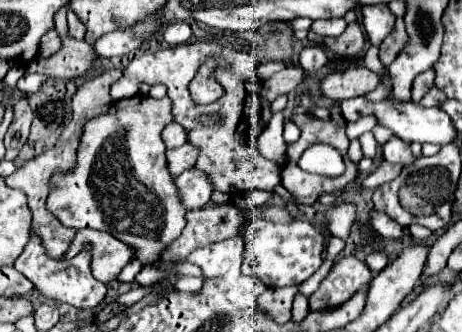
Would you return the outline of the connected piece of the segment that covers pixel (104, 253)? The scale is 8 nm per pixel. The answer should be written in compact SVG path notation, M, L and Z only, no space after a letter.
M80 230L72 240L72 248L68 250L66 258L74 258L84 248L90 248L92 254L92 276L100 282L112 282L118 272L134 258L132 254L124 254L128 248L124 242L108 236L106 232L96 230Z

